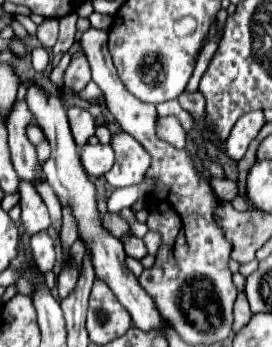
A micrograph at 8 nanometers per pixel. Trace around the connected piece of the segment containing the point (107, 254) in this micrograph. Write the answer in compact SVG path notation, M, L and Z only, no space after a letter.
M29 85L27 87L27 95L25 101L29 105L29 111L35 119L35 123L41 127L41 131L45 133L49 145L51 145L51 155L49 159L43 163L43 171L47 175L47 181L51 185L51 189L55 191L55 195L59 197L61 207L69 207L75 221L77 221L77 231L79 231L79 239L85 243L85 249L91 251L91 263L95 267L95 275L97 279L103 279L109 289L115 293L117 301L129 311L133 325L149 331L149 329L163 329L165 321L159 315L159 311L155 309L155 303L151 301L151 297L143 291L143 287L137 283L137 277L127 269L125 265L125 249L121 239L117 239L115 235L111 235L105 227L103 227L103 219L101 213L97 209L97 189L91 183L91 179L85 175L81 159L79 159L79 151L75 145L75 139L69 131L69 123L67 123L67 111L63 107L63 103L57 97L51 97L47 93L43 93L43 89L39 85Z

